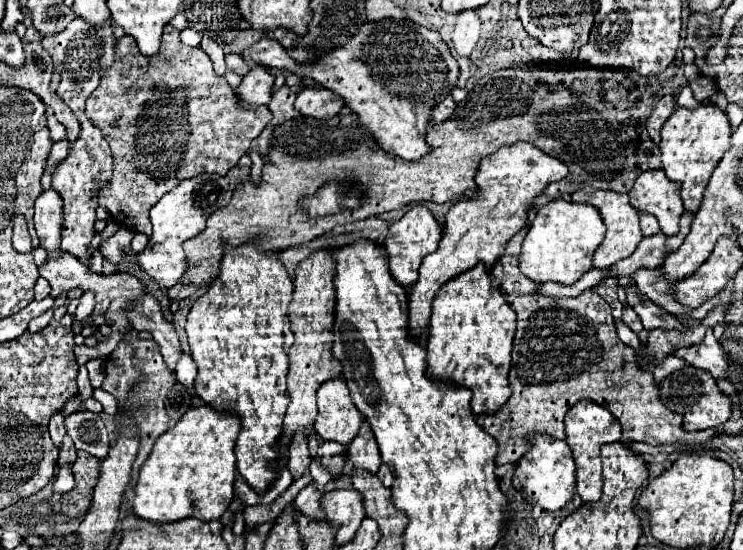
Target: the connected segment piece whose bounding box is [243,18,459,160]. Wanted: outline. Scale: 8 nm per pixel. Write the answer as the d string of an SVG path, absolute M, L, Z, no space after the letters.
M391 18L365 22L363 32L349 36L343 48L333 48L317 56L315 62L293 62L275 38L261 38L243 58L313 78L319 86L333 90L345 100L345 106L359 116L359 124L365 124L375 136L375 142L385 152L397 154L403 160L419 160L431 152L425 136L433 108L453 92L459 76L459 64L439 32L423 26L407 26L407 20Z

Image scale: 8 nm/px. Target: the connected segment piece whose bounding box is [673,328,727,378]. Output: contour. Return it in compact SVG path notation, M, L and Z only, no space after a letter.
M707 328L703 342L685 346L685 348L677 348L673 354L697 368L711 372L713 378L721 378L721 376L727 378L727 358L725 358L721 344L715 340L711 328Z

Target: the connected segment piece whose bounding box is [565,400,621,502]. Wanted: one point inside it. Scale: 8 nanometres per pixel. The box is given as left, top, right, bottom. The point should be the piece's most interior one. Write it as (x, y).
(588, 426)

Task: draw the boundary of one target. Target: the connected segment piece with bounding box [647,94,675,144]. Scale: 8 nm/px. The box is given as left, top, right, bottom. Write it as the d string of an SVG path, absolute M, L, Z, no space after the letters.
M675 94L663 96L657 102L657 106L653 108L653 112L651 112L649 120L647 120L647 132L649 132L649 136L651 136L653 142L659 144L659 140L661 140L661 136L659 136L661 134L661 126L671 116L673 110L675 110Z

